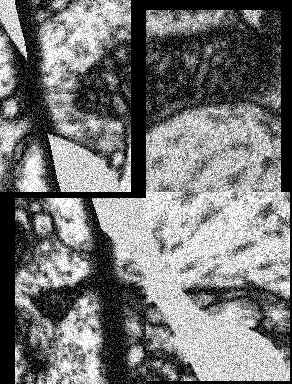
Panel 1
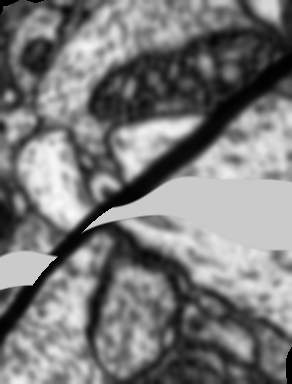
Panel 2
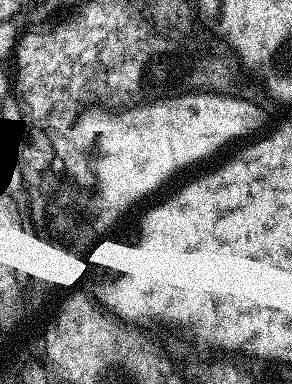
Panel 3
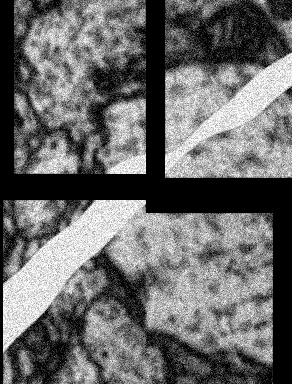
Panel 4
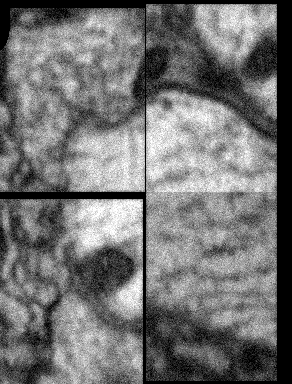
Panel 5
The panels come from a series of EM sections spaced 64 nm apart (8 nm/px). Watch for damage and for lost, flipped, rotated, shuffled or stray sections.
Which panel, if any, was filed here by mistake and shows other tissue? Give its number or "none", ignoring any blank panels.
none

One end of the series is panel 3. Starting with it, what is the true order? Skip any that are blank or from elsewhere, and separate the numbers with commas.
3, 5, 4, 2, 1

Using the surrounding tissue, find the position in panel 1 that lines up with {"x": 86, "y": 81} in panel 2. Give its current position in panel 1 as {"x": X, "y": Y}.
{"x": 50, "y": 84}

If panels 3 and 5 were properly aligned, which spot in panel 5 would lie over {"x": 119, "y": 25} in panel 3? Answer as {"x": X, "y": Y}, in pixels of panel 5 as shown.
{"x": 118, "y": 34}

